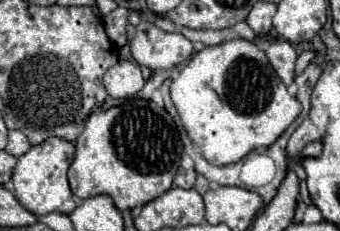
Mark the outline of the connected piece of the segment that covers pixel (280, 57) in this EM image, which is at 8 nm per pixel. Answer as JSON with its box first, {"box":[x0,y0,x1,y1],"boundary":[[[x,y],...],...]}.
{"box":[265,41,297,85],"boundary":[[[273,41],[265,49],[265,55],[267,55],[269,63],[273,65],[273,69],[277,71],[277,75],[281,77],[281,81],[285,85],[289,85],[295,77],[293,69],[295,69],[295,59],[297,59],[293,45],[289,41]]]}

